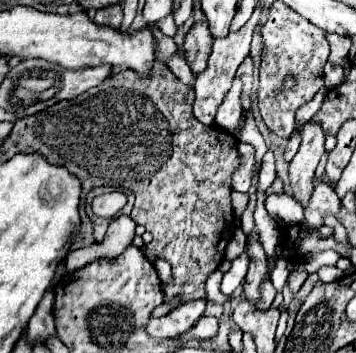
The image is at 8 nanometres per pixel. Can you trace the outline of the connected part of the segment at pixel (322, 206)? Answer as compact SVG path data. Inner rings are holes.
M318 184L308 206L304 208L304 226L318 228L318 220L326 214L336 214L340 210L340 198L336 196L334 188L328 184Z

